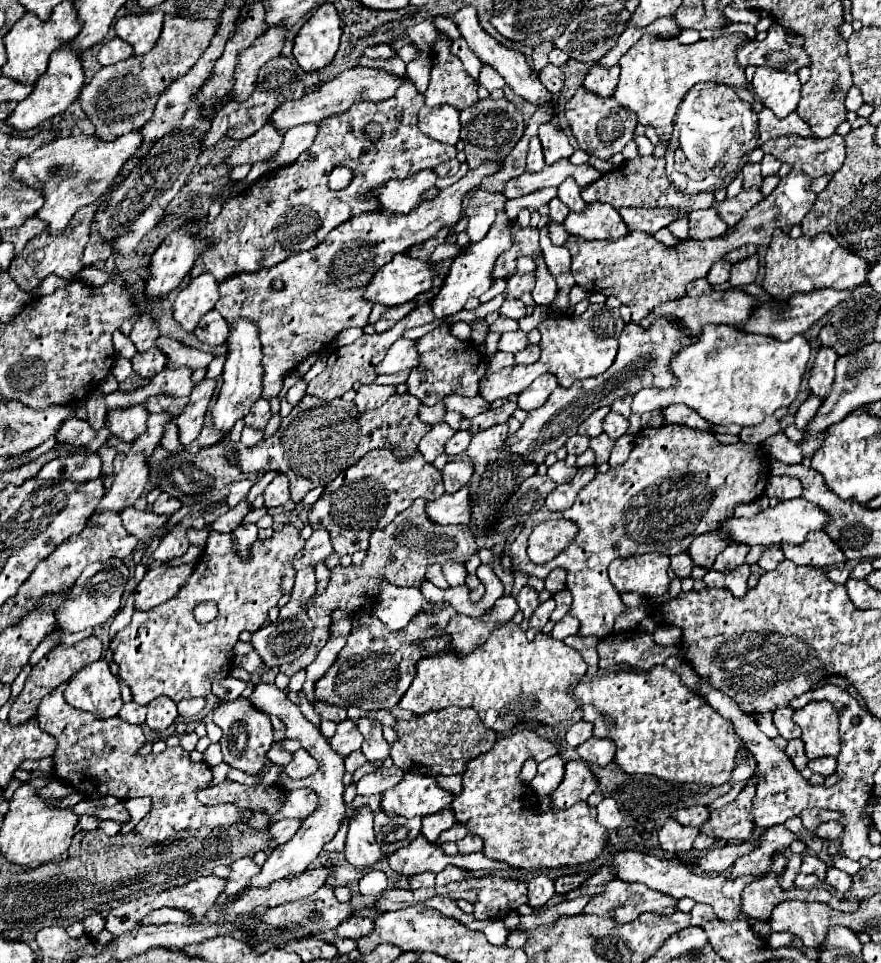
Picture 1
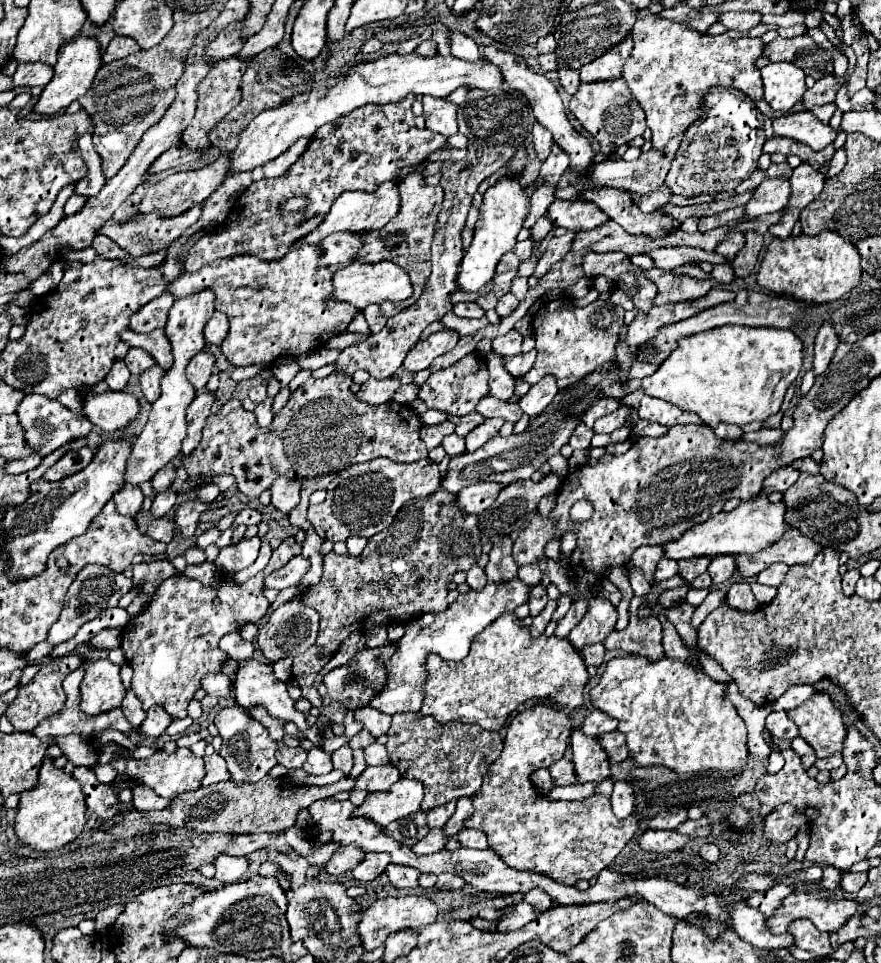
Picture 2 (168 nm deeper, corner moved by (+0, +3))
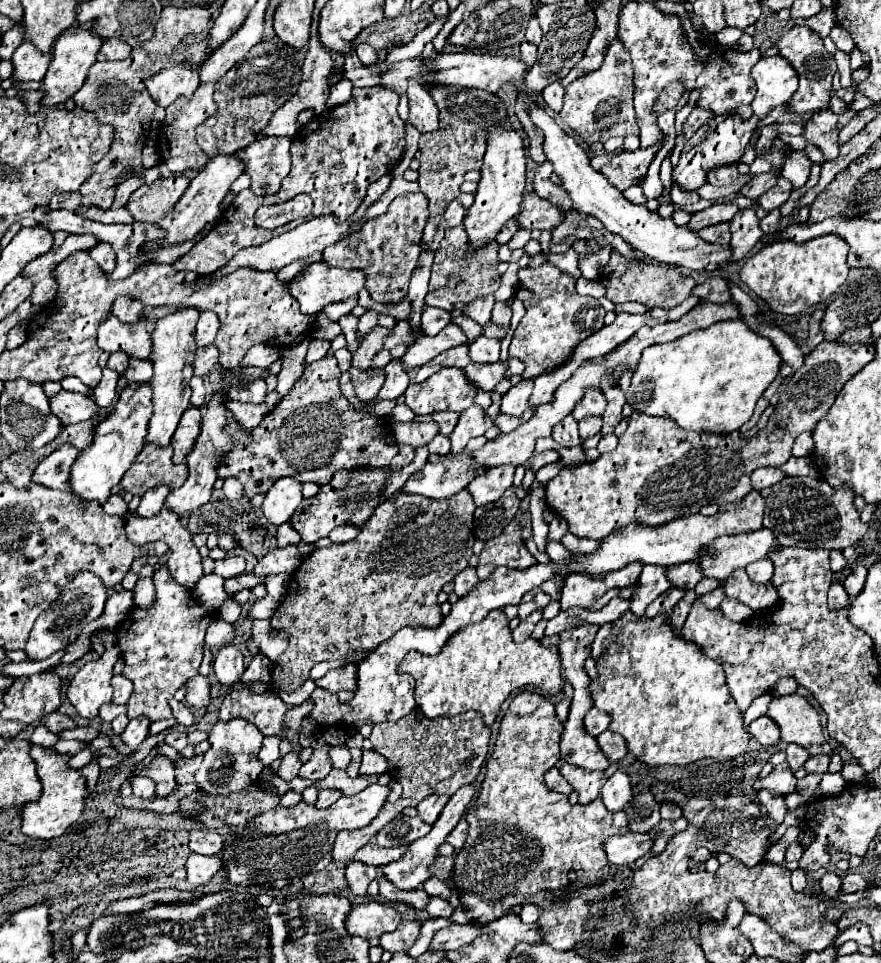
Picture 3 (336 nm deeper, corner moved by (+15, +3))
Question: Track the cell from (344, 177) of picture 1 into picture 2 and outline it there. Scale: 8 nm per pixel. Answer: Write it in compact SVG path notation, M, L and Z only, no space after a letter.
M383 182L383 186L379 186L375 192L367 194L367 192L343 192L331 206L329 214L325 216L325 220L307 236L303 236L299 242L301 244L317 244L323 238L327 238L329 234L335 232L371 232L371 230L381 230L391 218L395 218L395 214L399 212L399 184L397 182Z

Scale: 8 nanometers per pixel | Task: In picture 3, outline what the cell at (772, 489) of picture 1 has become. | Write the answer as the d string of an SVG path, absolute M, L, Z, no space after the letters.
M758 468L750 478L752 478L752 488L760 492L762 488L770 488L776 482L780 482L784 478L784 472L780 468Z

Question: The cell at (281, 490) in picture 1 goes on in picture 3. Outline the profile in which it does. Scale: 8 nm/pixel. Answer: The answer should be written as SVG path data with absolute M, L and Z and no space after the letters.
M284 476L272 484L272 488L264 494L262 512L274 524L280 526L288 522L298 504L302 502L302 484L290 476Z

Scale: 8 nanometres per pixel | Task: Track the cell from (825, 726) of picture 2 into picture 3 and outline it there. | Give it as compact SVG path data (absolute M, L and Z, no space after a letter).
M798 692L780 698L774 696L766 714L780 726L784 742L794 742L806 748L810 756L826 754L832 760L840 756L822 734L820 714Z

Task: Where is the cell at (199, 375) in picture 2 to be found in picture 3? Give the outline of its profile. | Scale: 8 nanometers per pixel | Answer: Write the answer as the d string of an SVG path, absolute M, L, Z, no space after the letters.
M204 346L196 350L192 368L194 368L194 376L204 376L212 370L212 366L218 362L218 350L214 346Z

